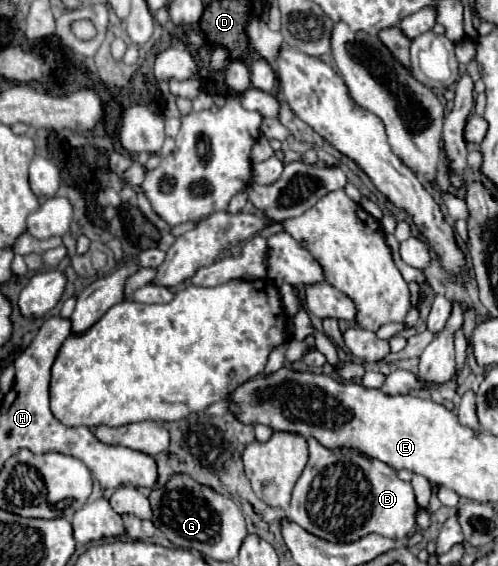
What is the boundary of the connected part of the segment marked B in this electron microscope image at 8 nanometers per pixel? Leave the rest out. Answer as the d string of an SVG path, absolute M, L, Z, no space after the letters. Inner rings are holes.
M307 439L307 443L309 463L293 489L287 515L293 523L331 543L351 543L369 533L401 541L417 529L413 487L411 483L401 481L395 469L361 453L343 459L337 451L325 449L315 439Z

